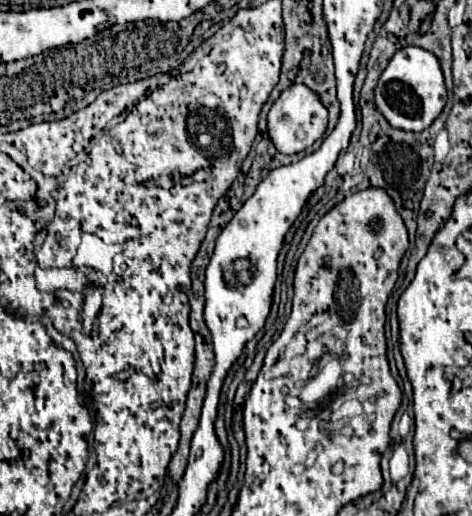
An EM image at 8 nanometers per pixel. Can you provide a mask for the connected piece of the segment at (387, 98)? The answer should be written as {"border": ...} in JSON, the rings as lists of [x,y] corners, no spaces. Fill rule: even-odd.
{"border":[[[420,47],[400,49],[380,75],[380,81],[374,89],[374,101],[378,111],[394,129],[424,131],[442,113],[446,103],[446,85],[438,59]]]}

